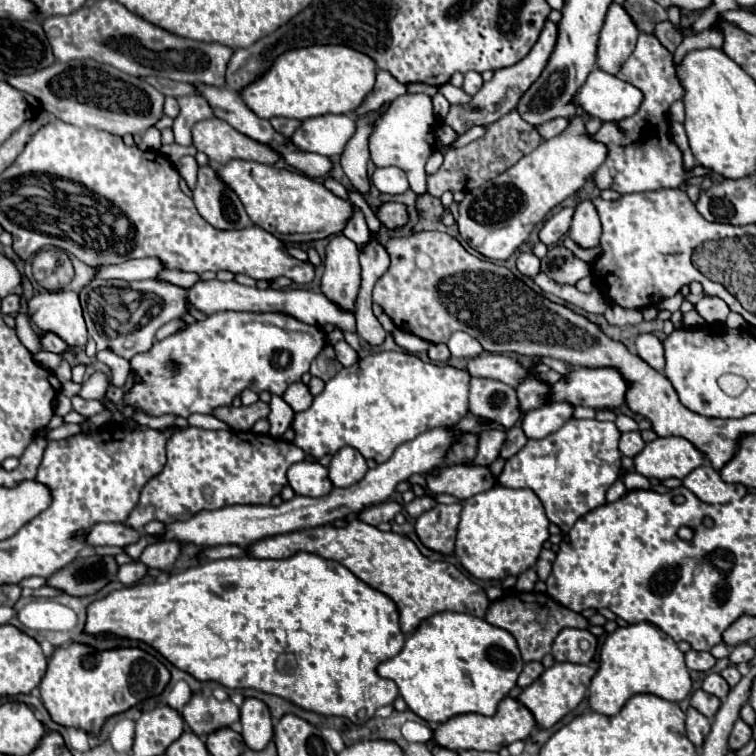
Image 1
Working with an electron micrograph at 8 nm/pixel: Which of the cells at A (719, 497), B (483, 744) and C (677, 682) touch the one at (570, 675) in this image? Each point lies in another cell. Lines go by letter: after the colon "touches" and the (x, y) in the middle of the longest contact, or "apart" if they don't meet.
A: apart
B: touches (529, 710)
C: touches (590, 680)

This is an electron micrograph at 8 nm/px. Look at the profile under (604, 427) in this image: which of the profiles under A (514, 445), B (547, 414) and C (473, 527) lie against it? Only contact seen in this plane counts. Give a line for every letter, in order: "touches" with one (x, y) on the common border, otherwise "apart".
A: touches (518, 451)
B: touches (553, 432)
C: touches (534, 492)

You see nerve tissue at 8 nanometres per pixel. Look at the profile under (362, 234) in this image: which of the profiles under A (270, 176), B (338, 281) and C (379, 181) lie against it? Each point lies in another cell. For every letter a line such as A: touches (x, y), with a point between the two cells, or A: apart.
A: touches (348, 219)
B: touches (351, 240)
C: apart

